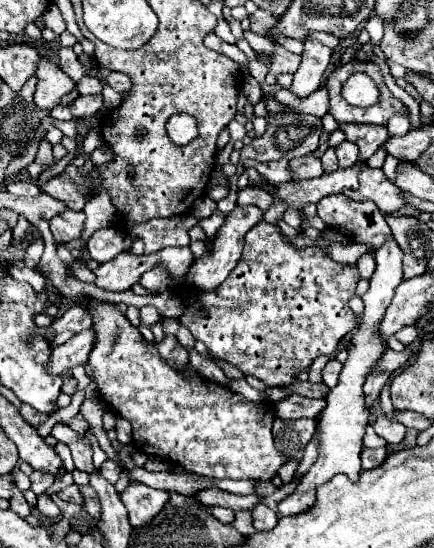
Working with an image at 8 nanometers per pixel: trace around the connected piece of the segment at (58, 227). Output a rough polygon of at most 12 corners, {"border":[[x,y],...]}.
{"border":[[62,211],[50,219],[56,243],[80,239],[84,213]]}

